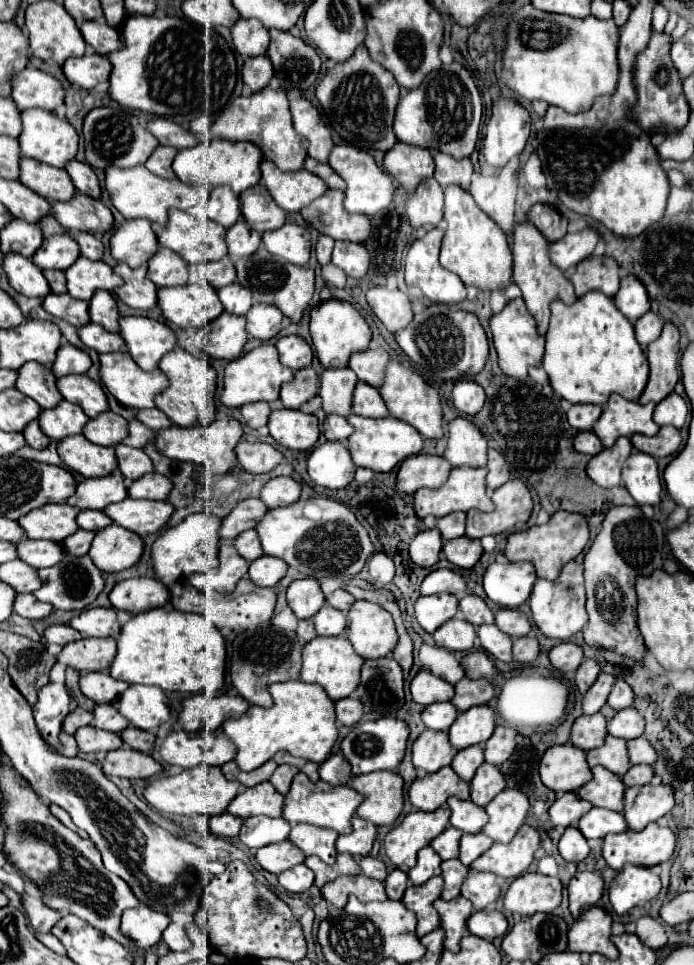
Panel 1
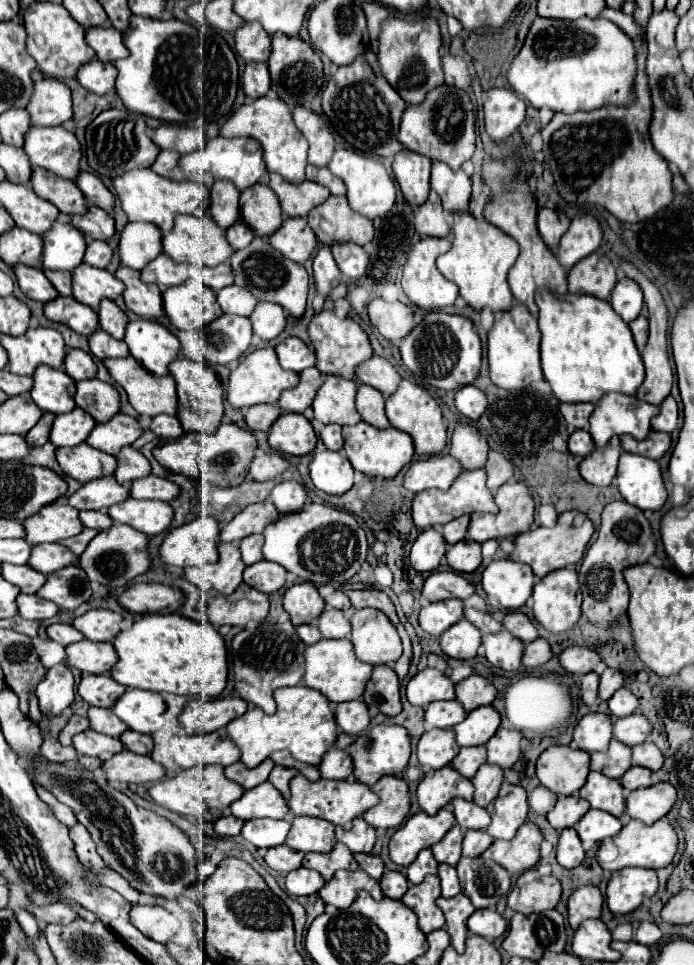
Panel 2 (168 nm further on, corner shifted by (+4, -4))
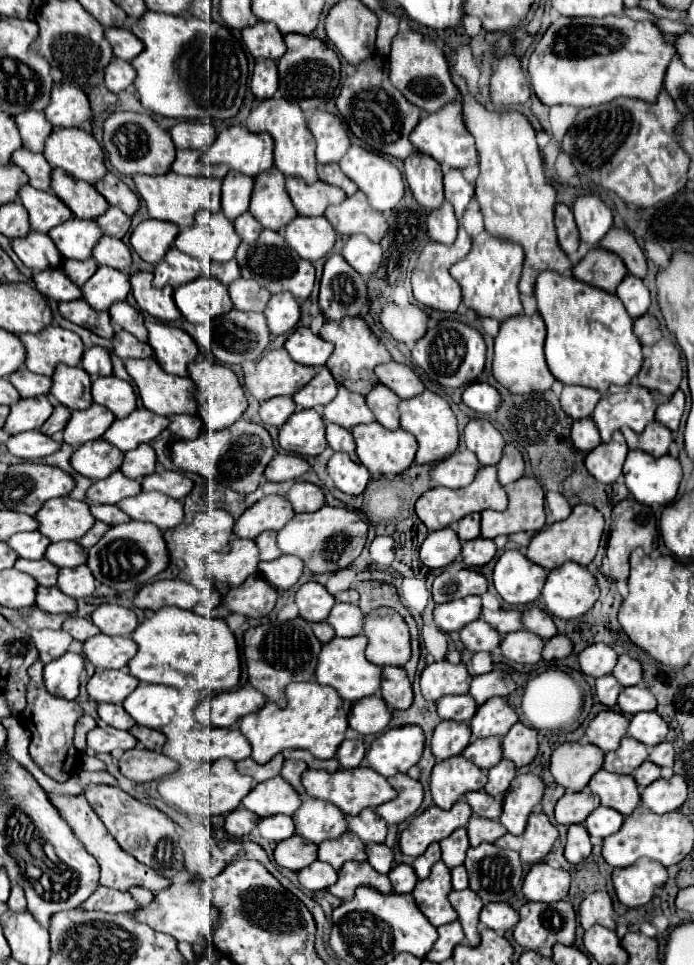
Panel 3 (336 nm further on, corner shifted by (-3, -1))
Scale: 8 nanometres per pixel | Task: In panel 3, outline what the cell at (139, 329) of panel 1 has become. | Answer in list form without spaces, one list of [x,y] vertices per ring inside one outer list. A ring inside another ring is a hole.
[[[146,321],[148,343],[156,353],[156,361],[166,373],[186,377],[188,365],[198,357],[196,341],[182,329],[162,321]]]

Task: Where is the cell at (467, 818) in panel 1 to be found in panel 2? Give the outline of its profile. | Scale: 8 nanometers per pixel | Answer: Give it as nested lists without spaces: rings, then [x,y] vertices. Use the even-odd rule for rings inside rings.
[[[453,798],[451,800],[451,810],[455,814],[457,824],[461,826],[463,832],[467,830],[485,830],[489,826],[489,814],[485,808],[473,804],[473,802],[465,802],[461,798]]]

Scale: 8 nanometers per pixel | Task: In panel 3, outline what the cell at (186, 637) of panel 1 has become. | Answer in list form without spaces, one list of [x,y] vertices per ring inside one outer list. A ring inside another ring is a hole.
[[[162,607],[138,625],[132,639],[138,643],[136,657],[130,659],[130,675],[144,683],[162,683],[176,689],[230,691],[240,679],[240,653],[232,631],[224,619],[202,617],[180,607]]]

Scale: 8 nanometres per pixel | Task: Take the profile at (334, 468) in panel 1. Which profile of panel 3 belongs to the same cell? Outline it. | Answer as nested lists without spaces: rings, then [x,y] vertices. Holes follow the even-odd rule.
[[[334,453],[328,461],[328,475],[346,495],[360,495],[370,481],[368,469],[360,465],[354,453]]]

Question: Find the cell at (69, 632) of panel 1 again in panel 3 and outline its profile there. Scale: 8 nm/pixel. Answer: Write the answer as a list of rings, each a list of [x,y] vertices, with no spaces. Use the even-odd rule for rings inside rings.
[[[68,617],[64,621],[62,629],[66,629],[78,641],[86,641],[86,639],[94,637],[96,633],[100,633],[100,629],[90,619],[82,619],[82,617]]]

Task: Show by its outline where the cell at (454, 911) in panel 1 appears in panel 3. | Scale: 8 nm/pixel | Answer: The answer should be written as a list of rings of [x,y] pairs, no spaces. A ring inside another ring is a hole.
[[[464,889],[464,891],[452,891],[448,895],[452,907],[458,911],[458,919],[462,923],[462,929],[464,929],[464,935],[466,935],[466,941],[468,945],[476,947],[480,943],[480,933],[478,933],[478,915],[482,911],[482,899],[472,893],[470,889]]]

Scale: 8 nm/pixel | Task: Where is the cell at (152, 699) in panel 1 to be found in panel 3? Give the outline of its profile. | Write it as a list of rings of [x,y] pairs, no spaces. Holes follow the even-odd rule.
[[[140,683],[122,703],[126,713],[138,725],[160,729],[174,717],[174,701],[178,691],[168,685]]]

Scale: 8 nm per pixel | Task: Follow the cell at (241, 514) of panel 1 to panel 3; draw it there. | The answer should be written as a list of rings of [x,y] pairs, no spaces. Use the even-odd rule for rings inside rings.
[[[268,495],[242,513],[236,521],[234,535],[244,539],[256,539],[262,531],[280,531],[294,517],[294,509],[286,497]]]

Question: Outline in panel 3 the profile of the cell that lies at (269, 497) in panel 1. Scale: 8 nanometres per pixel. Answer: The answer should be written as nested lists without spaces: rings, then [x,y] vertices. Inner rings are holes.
[[[294,483],[294,487],[288,491],[288,501],[296,513],[310,513],[326,503],[324,491],[312,483]]]

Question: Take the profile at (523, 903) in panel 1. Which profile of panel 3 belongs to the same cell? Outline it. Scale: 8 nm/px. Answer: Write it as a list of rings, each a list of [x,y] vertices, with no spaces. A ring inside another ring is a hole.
[[[536,863],[524,877],[524,897],[528,901],[560,901],[568,895],[570,873],[564,869],[554,869],[548,863]]]

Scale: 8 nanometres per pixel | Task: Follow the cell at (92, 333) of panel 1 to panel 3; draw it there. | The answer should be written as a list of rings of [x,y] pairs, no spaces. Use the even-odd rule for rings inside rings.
[[[122,329],[116,331],[112,343],[114,343],[114,353],[120,359],[130,359],[130,357],[138,359],[138,357],[150,357],[152,355],[152,347],[148,343],[138,341],[128,331],[122,331]]]

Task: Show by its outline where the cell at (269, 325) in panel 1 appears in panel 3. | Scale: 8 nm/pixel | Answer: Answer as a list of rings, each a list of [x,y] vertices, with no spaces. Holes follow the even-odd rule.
[[[276,293],[270,297],[264,315],[272,335],[290,333],[300,319],[300,305],[292,293]]]

